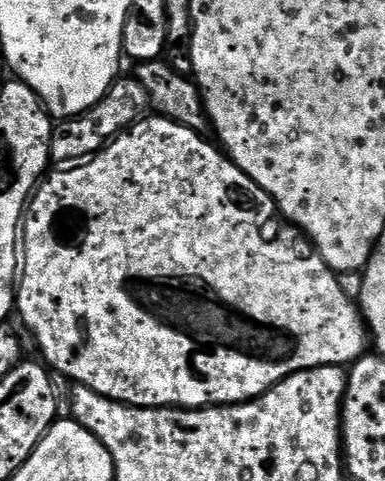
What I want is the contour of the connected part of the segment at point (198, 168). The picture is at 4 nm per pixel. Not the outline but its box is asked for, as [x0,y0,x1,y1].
[16,115,368,410]

